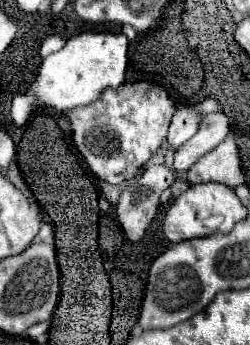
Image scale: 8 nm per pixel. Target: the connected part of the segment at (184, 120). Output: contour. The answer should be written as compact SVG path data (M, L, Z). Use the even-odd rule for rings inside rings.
M191 104L179 106L179 108L175 110L175 114L173 114L167 142L169 142L173 148L179 148L183 142L187 142L187 140L197 132L201 118L203 118L203 116L201 116L201 112L195 110L195 106L191 106Z

